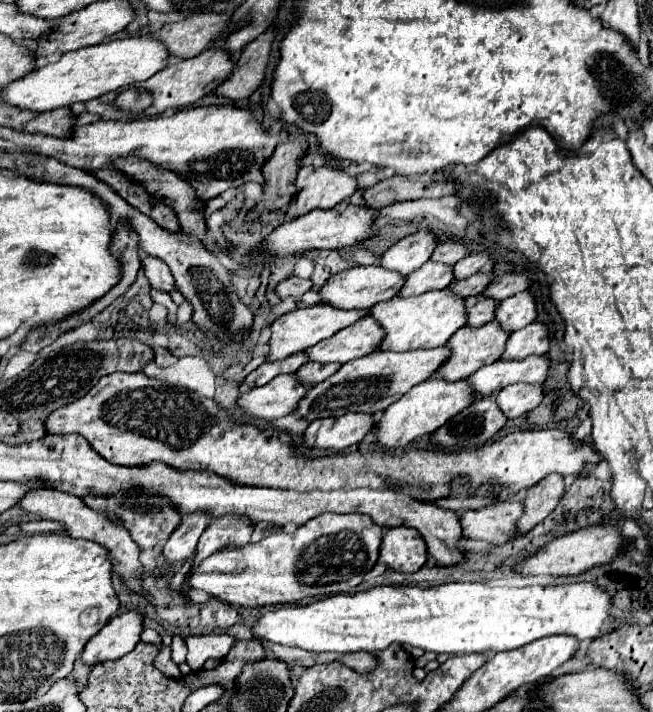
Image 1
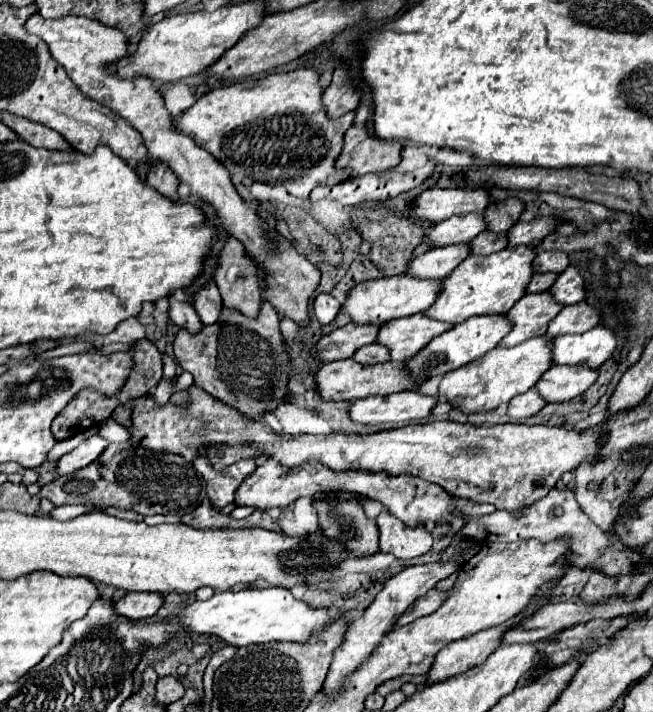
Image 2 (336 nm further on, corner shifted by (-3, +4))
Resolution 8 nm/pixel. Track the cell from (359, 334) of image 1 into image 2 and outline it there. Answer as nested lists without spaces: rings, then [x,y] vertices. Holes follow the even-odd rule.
[[[414,314],[400,320],[390,320],[380,328],[382,344],[392,348],[392,360],[408,360],[416,356],[432,338],[448,332],[454,324],[434,320],[424,314]]]

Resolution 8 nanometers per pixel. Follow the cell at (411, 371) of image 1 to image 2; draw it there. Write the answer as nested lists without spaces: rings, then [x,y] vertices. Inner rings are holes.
[[[490,314],[490,316],[476,316],[468,318],[466,322],[454,326],[450,332],[444,332],[444,336],[436,336],[426,348],[418,352],[416,358],[406,360],[408,370],[412,370],[412,376],[416,374],[418,378],[432,378],[432,376],[442,376],[450,370],[456,370],[468,362],[474,362],[476,358],[484,356],[492,348],[498,346],[498,342],[512,330],[512,320],[508,320],[506,314]]]

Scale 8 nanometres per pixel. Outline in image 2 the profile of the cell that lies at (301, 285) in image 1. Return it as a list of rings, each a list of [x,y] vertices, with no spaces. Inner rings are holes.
[[[318,294],[314,298],[314,314],[320,320],[320,324],[332,324],[340,314],[340,308],[342,304],[330,294]]]

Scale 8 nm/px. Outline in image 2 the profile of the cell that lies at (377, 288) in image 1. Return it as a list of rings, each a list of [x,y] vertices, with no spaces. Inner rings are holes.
[[[452,244],[442,248],[432,248],[410,262],[408,274],[422,276],[422,280],[442,280],[446,278],[462,260],[470,254],[468,244]]]

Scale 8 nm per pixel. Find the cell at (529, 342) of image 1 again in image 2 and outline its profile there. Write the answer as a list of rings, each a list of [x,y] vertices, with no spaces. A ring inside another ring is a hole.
[[[578,302],[578,304],[562,308],[562,312],[550,322],[548,334],[550,336],[582,334],[582,332],[588,332],[590,328],[598,326],[600,322],[602,322],[602,316],[592,304]],[[566,330],[570,330],[570,332],[566,332]]]

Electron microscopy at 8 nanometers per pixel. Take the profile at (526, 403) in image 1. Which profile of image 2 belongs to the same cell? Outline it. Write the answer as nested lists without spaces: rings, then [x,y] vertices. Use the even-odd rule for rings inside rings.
[[[554,366],[550,368],[536,390],[550,402],[566,402],[584,394],[598,378],[598,370],[588,366]]]

